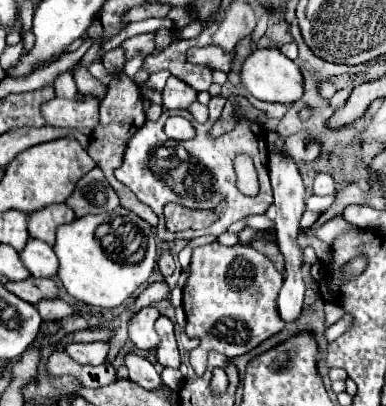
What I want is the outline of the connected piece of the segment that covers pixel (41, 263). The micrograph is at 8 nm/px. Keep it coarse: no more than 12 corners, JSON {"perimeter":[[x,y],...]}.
{"perimeter":[[36,238],[26,242],[20,260],[34,278],[58,270],[52,246]]}

